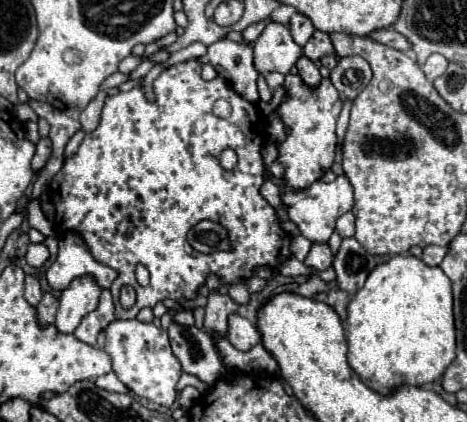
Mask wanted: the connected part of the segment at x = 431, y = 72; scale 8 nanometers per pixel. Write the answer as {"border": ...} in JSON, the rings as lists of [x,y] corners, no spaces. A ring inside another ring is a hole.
{"border":[[[434,54],[422,64],[422,70],[430,82],[434,82],[438,76],[442,76],[446,68],[448,68],[448,60],[442,54]]]}

